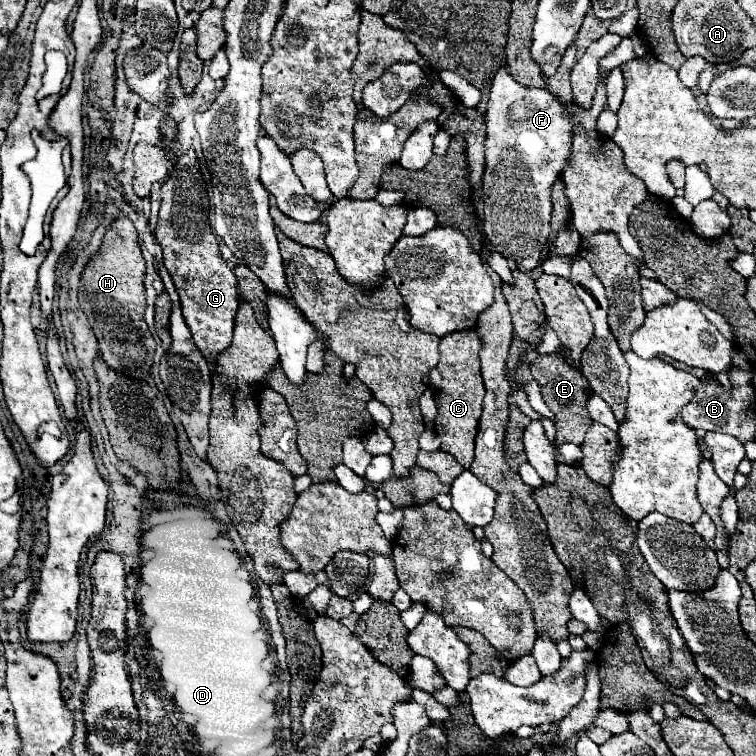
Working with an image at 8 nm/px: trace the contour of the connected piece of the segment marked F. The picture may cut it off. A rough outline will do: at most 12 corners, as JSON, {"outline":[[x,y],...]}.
{"outline":[[497,70],[483,204],[491,246],[533,270],[551,186],[591,110]]}

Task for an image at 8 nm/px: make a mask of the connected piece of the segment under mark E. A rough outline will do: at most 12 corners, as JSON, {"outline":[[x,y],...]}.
{"outline":[[539,354],[531,374],[555,414],[559,448],[583,444],[593,424],[591,388],[559,354]]}

